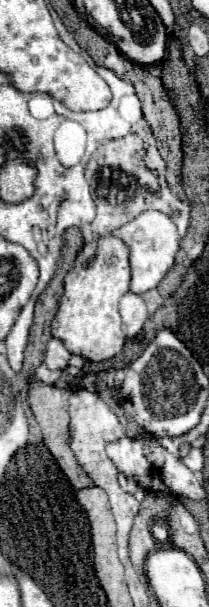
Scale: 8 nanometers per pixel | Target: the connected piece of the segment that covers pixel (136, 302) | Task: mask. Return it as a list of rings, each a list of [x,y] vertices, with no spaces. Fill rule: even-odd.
[[[126,292],[120,300],[120,316],[122,316],[124,334],[128,338],[134,338],[142,330],[146,318],[148,318],[146,304],[144,304],[142,296],[138,296],[134,292]]]

